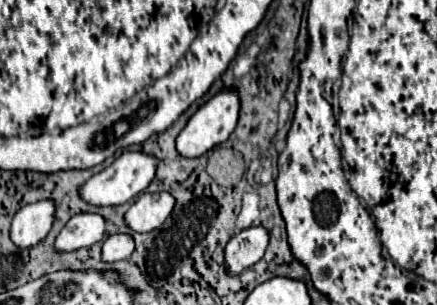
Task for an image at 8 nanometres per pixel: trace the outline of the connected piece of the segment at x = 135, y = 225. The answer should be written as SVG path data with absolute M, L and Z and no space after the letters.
M142 193L124 215L128 229L136 233L150 233L160 227L174 209L174 197L170 193Z

